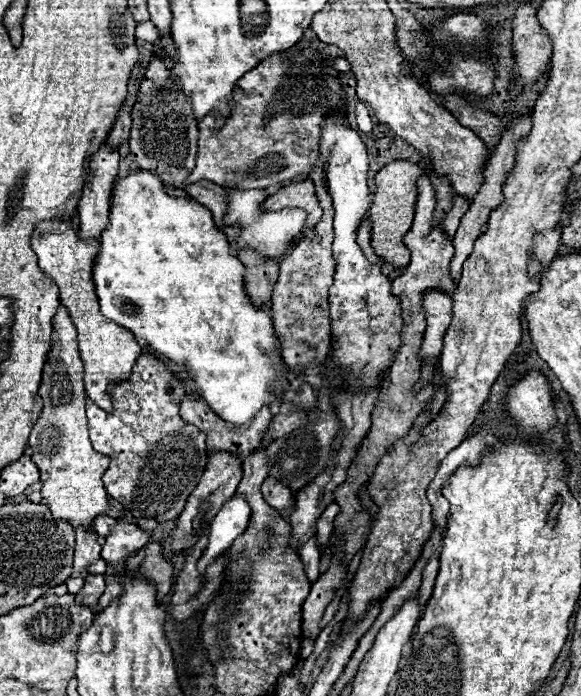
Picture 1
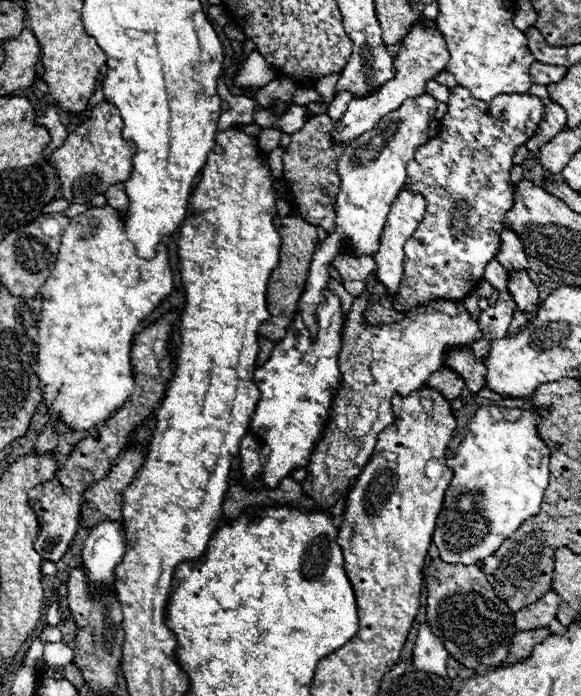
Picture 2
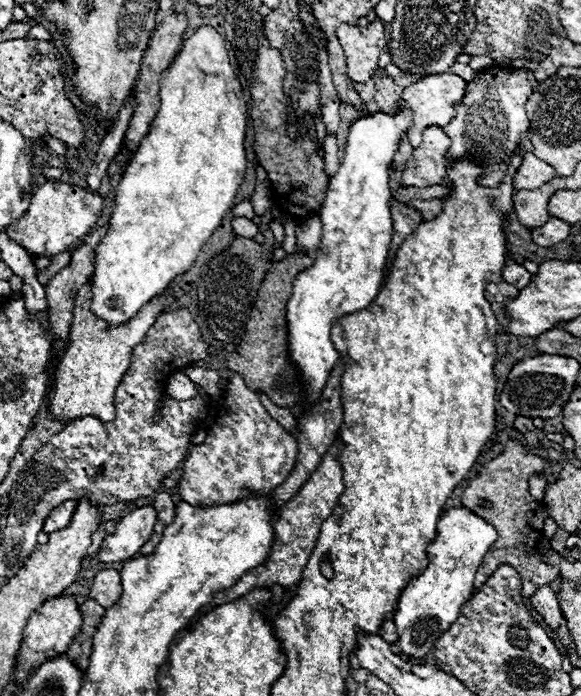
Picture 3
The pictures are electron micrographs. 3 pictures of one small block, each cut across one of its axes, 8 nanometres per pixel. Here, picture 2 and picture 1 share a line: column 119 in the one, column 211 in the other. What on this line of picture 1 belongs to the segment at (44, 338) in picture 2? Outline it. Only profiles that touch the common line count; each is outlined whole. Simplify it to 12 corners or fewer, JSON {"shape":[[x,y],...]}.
{"shape":[[114,186],[102,314],[244,426],[290,372],[212,212]]}

